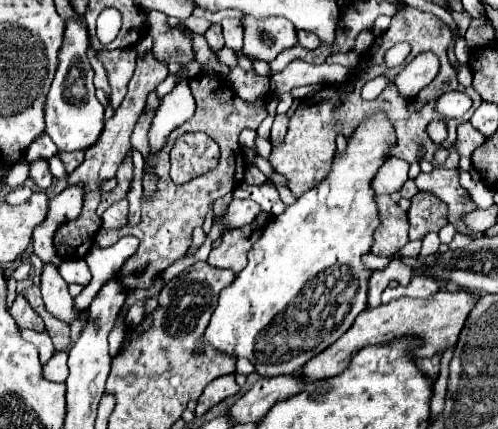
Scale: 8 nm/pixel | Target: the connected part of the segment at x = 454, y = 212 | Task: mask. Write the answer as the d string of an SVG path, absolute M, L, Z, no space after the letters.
M435 168L433 172L420 172L414 180L419 191L431 192L443 202L449 204L449 222L463 234L471 234L475 238L479 238L481 234L473 234L469 232L463 224L461 224L461 216L475 210L475 202L465 198L465 190L459 184L457 178L457 170L445 170L445 168Z

